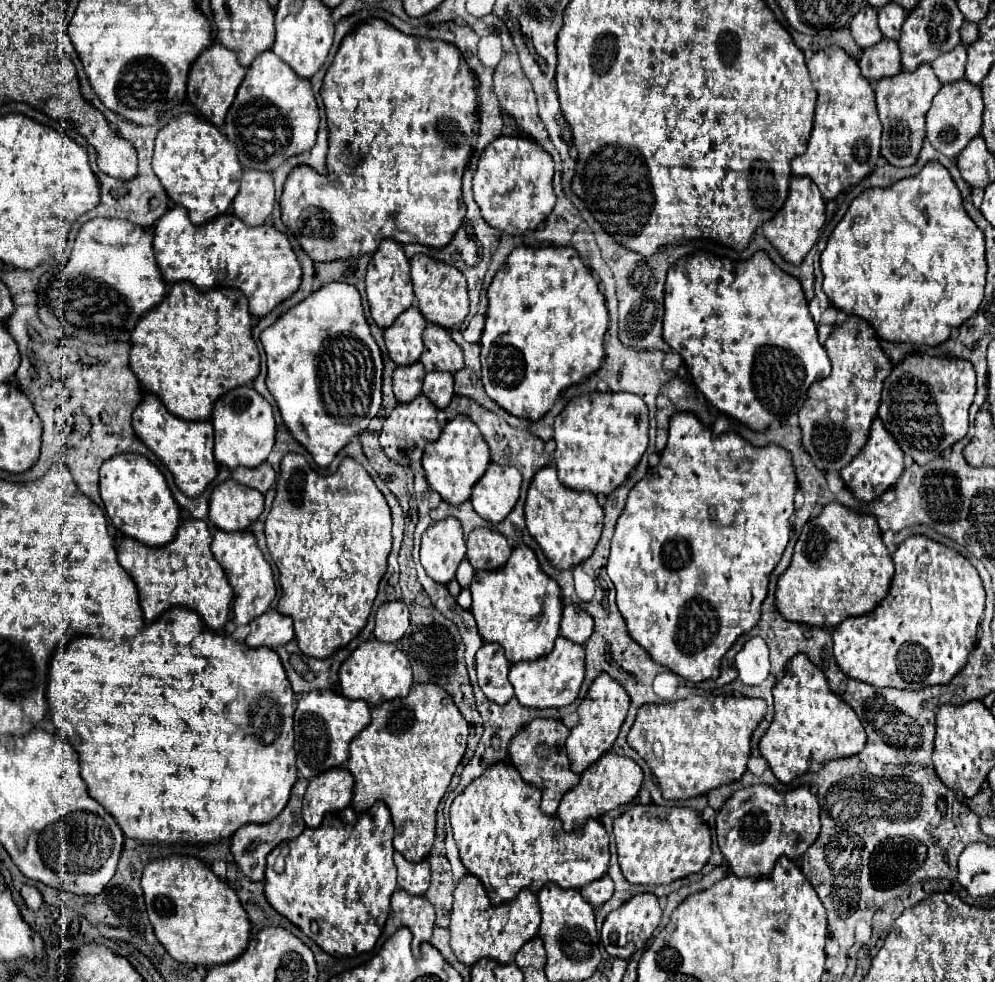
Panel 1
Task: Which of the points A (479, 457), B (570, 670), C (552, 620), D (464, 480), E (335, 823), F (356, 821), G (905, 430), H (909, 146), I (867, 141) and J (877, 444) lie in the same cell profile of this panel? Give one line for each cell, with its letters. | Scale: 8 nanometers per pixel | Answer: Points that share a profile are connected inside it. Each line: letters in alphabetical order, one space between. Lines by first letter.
A D
B
C
E F
G
H
I
J

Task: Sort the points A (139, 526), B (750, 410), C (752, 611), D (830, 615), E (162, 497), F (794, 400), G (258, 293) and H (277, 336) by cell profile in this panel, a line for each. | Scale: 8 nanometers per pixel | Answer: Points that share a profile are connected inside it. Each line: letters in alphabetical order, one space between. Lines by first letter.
A E
B F
C
D
G
H

